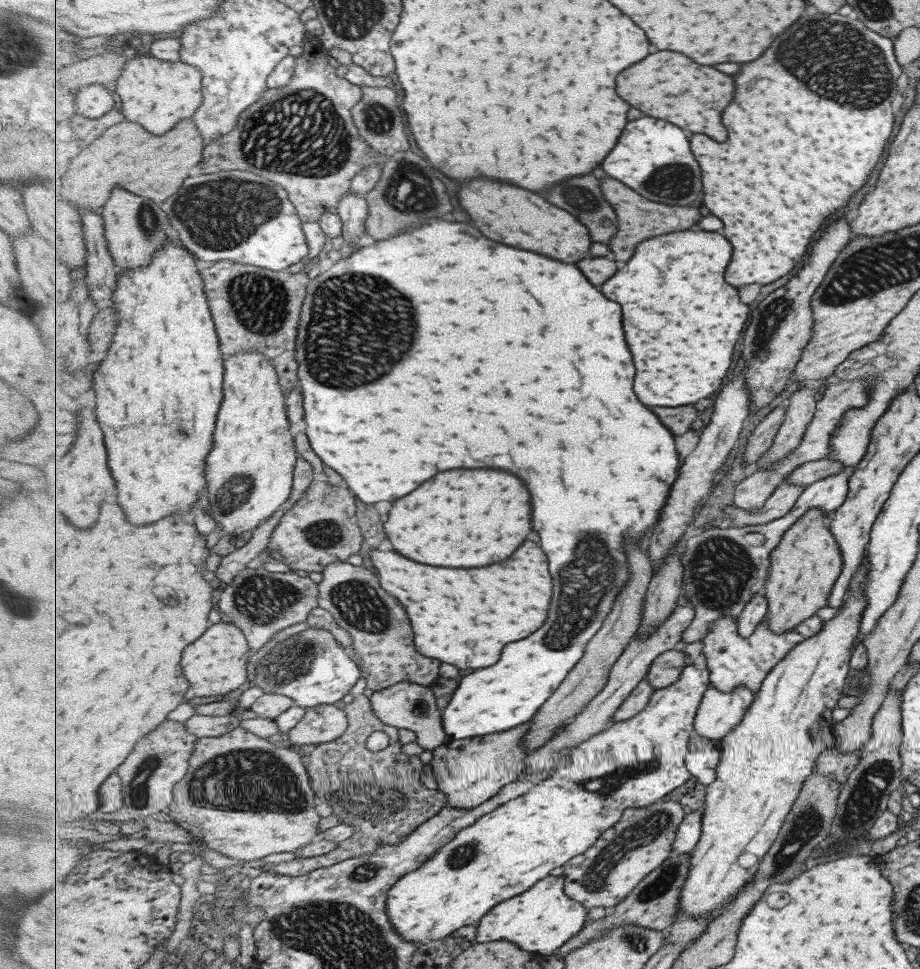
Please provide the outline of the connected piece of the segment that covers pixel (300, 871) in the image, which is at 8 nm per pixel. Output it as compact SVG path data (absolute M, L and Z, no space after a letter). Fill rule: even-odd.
M362 676L349 692L354 700L343 709L348 714L349 726L343 736L336 741L316 745L307 758L309 778L319 801L327 802L341 822L356 828L352 838L339 843L339 846L323 856L296 858L292 861L270 865L261 874L271 872L273 875L301 876L318 869L336 866L363 854L373 854L377 848L385 844L398 844L437 814L446 804L446 795L439 788L429 790L421 782L423 762L419 755L403 753L403 745L399 742L399 730L396 726L386 725L381 718L376 718L372 698L362 694L366 688L366 680ZM375 730L384 730L389 736L389 745L381 751L369 751L367 738Z

